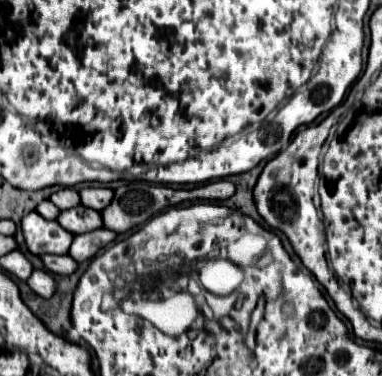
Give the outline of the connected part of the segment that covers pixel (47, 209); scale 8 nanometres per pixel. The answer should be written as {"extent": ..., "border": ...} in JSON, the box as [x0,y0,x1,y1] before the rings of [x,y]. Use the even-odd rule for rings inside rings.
{"extent":[37,201,61,221],"border":[[[41,201],[41,203],[39,203],[39,207],[37,207],[37,213],[39,213],[39,215],[43,215],[45,219],[51,219],[51,221],[53,221],[53,219],[57,219],[57,217],[59,217],[59,213],[61,213],[61,211],[59,211],[53,203],[49,203],[49,201]]]}

